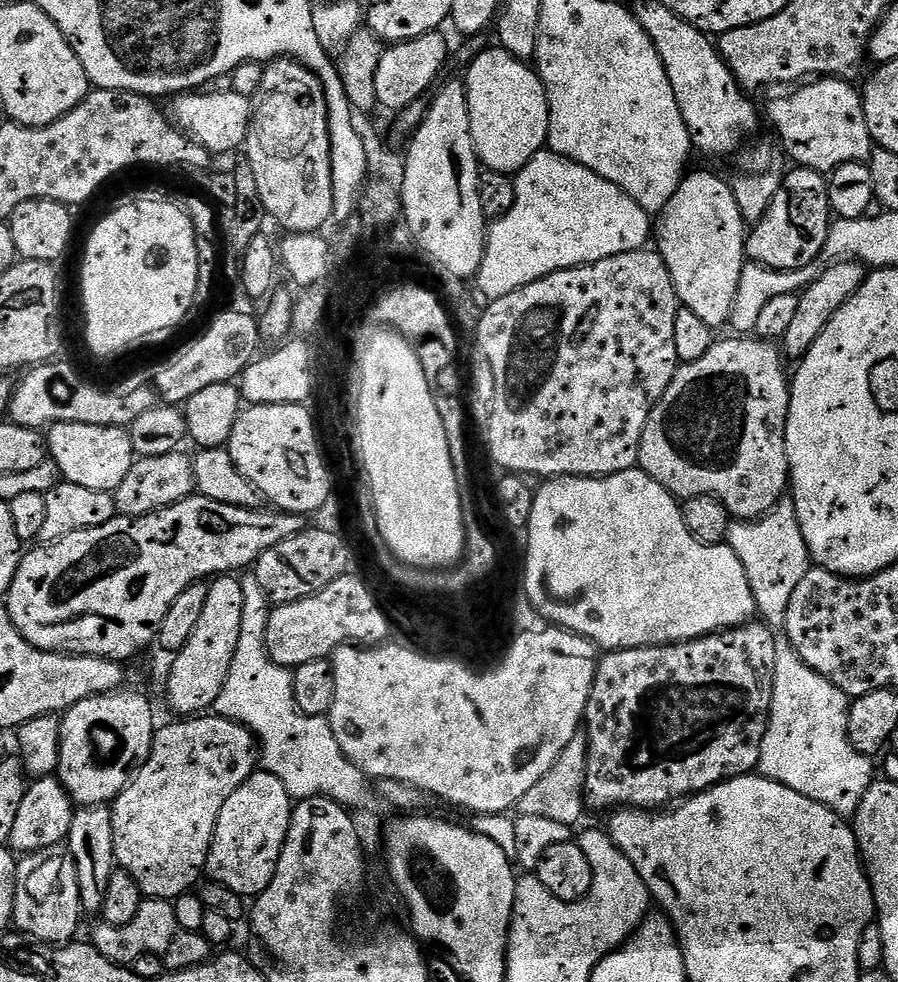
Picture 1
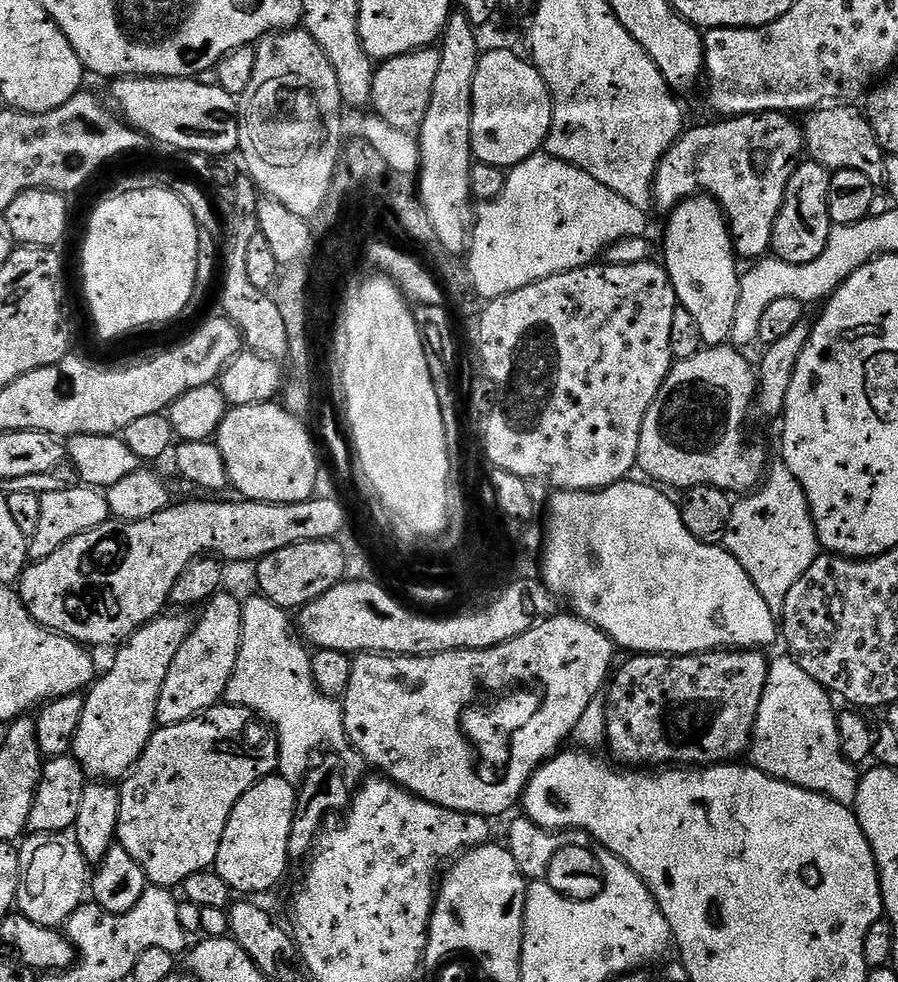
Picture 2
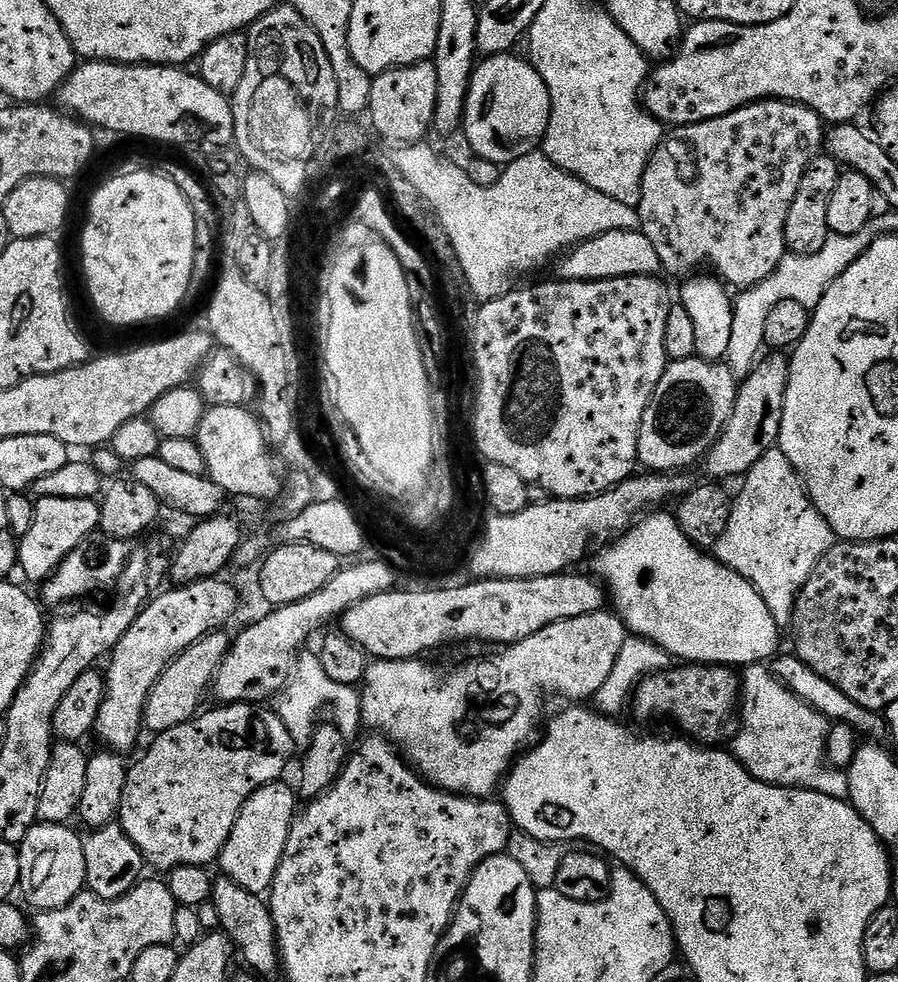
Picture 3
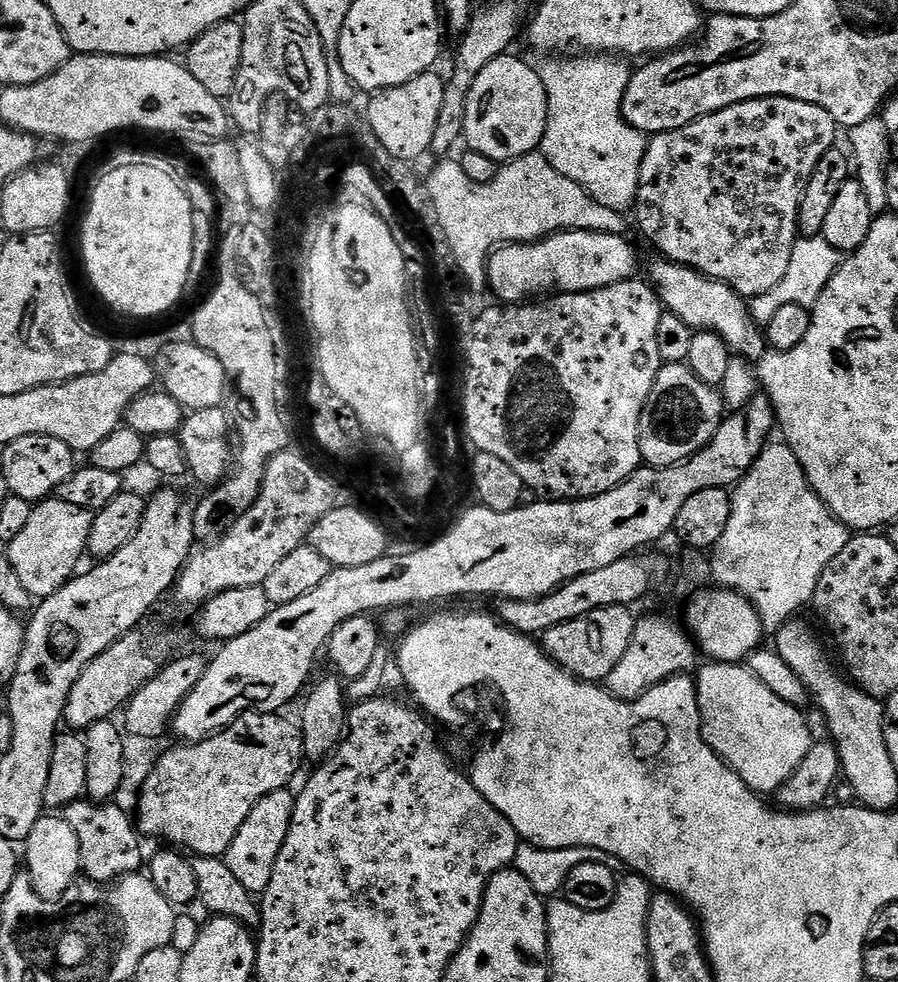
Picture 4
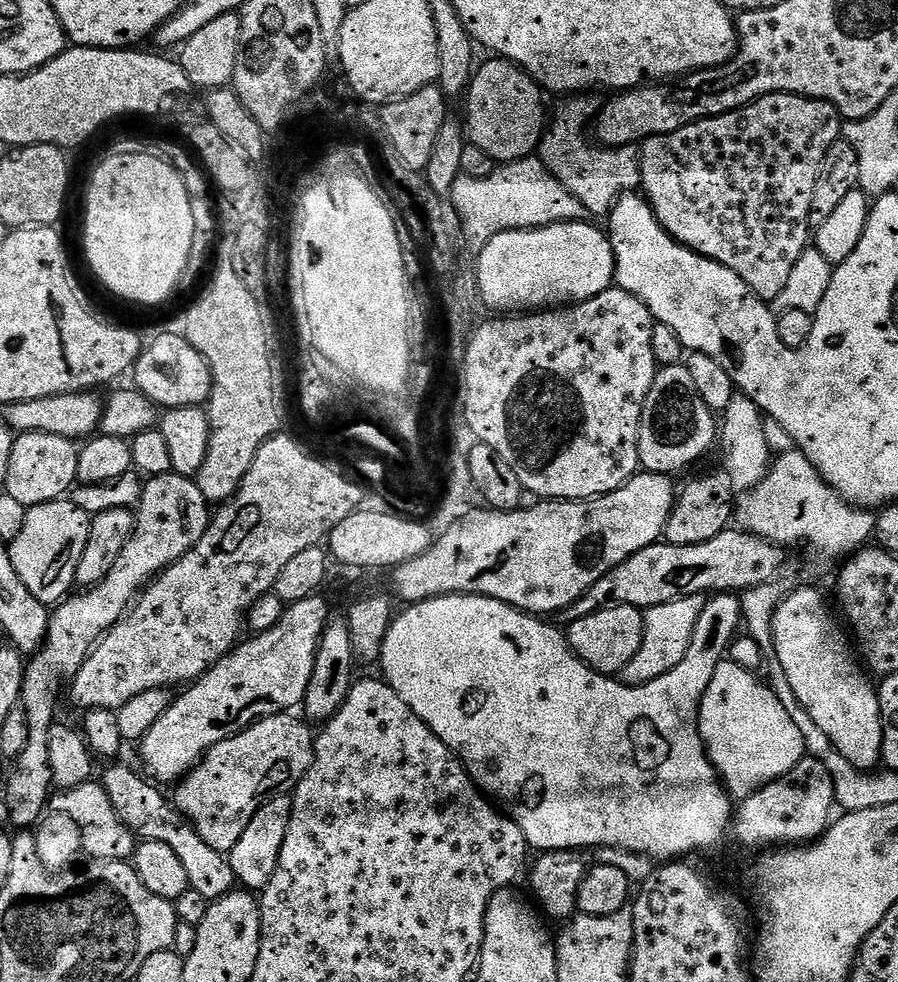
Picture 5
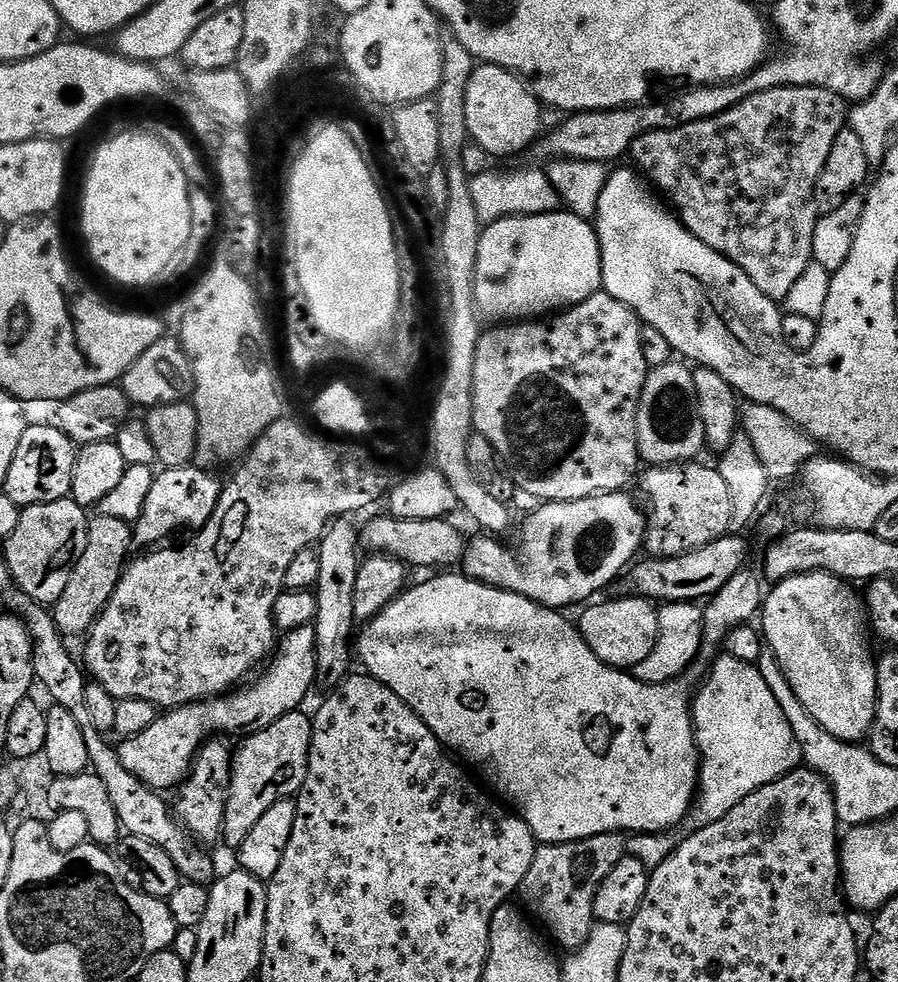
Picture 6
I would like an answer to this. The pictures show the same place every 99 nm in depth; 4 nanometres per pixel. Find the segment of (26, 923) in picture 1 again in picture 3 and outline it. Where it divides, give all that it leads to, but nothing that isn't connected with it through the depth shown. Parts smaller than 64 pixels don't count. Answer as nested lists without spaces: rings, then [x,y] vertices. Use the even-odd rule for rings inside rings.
[[[36,823],[18,845],[20,854],[19,891],[36,912],[53,912],[66,906],[86,888],[86,854],[81,833],[68,824]]]

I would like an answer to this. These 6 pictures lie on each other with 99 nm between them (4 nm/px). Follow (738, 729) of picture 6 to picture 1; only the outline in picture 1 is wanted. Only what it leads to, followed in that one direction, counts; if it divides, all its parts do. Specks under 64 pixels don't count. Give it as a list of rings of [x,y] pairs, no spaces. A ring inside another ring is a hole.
[[[786,638],[777,639],[772,679],[772,709],[768,715],[768,729],[762,738],[759,775],[778,782],[790,790],[798,790],[806,798],[834,810],[845,818],[855,817],[866,790],[874,783],[872,763],[848,741],[849,697],[838,686],[834,686],[822,674],[810,670],[792,648]]]

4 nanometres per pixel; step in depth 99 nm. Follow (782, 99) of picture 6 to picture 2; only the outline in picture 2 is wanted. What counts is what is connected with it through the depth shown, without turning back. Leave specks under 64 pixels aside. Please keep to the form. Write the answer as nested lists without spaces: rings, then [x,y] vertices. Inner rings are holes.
[[[762,112],[755,116],[720,118],[715,121],[717,124],[704,124],[701,128],[689,127],[681,131],[662,158],[656,171],[656,180],[652,183],[655,211],[667,214],[691,196],[711,196],[720,203],[728,220],[728,231],[732,233],[732,246],[737,257],[747,262],[767,257],[772,246],[774,222],[786,198],[786,186],[806,152],[803,127],[792,120],[795,119],[786,112]]]

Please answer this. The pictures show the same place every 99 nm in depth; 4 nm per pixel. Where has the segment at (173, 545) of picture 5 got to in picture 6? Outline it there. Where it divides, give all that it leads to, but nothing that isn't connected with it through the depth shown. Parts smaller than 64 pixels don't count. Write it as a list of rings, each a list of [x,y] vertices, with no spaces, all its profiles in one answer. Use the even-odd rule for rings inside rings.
[[[193,466],[164,468],[156,472],[156,481],[150,488],[150,498],[146,498],[144,514],[134,525],[134,540],[137,545],[156,546],[167,536],[175,534],[179,528],[199,530],[207,524],[220,501],[221,481],[216,481],[208,472]]]

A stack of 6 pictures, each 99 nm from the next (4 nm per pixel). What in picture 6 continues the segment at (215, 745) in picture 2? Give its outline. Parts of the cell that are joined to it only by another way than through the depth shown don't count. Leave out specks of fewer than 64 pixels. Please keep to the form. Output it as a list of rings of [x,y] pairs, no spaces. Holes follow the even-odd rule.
[[[297,710],[278,718],[270,727],[253,732],[232,757],[232,777],[228,787],[228,801],[224,811],[223,843],[239,850],[246,842],[246,834],[274,806],[274,802],[295,797],[304,785],[308,769],[308,755],[312,749],[312,722],[309,713]]]

